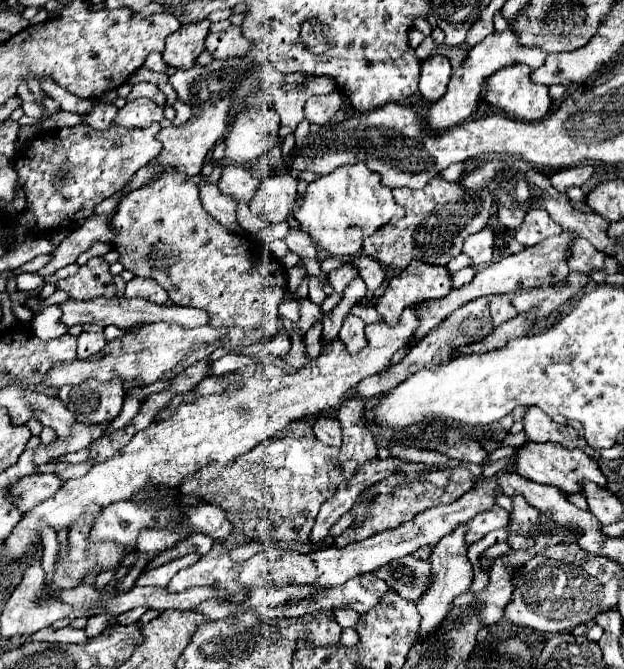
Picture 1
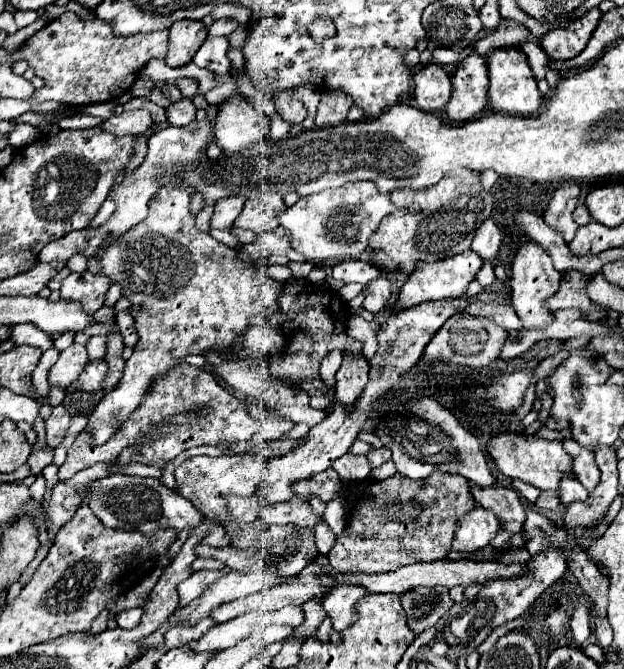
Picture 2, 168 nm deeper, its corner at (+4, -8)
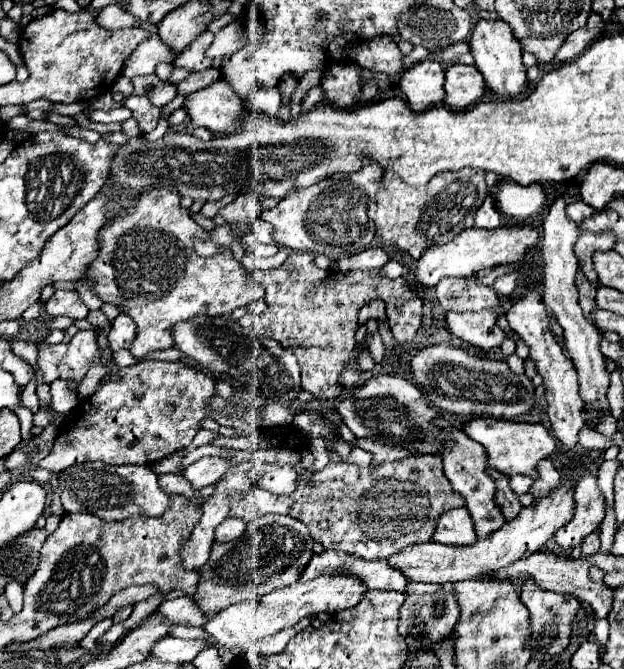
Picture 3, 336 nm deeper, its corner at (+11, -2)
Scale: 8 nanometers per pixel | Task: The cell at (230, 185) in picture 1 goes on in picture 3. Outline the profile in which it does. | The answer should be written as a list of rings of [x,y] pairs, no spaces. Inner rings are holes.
[[[228,194],[228,196],[224,196],[224,198],[220,198],[220,200],[216,200],[216,202],[206,202],[204,206],[202,206],[202,214],[206,216],[206,218],[214,218],[216,214],[218,214],[218,210],[220,208],[224,208],[228,202],[232,202],[234,200],[234,196],[232,194]]]

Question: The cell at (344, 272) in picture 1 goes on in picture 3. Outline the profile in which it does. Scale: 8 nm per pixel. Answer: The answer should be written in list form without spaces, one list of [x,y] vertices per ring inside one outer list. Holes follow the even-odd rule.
[[[374,246],[374,248],[366,248],[362,250],[360,254],[354,254],[354,256],[346,256],[342,260],[338,260],[338,270],[370,270],[370,268],[382,268],[384,264],[388,264],[390,260],[390,254],[380,248],[380,246]]]

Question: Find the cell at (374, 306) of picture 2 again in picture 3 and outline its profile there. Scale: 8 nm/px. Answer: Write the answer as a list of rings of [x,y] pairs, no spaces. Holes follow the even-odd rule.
[[[372,300],[368,304],[364,304],[364,310],[360,310],[358,314],[358,324],[366,324],[370,318],[376,320],[386,320],[386,312],[384,312],[384,302],[382,300]]]

